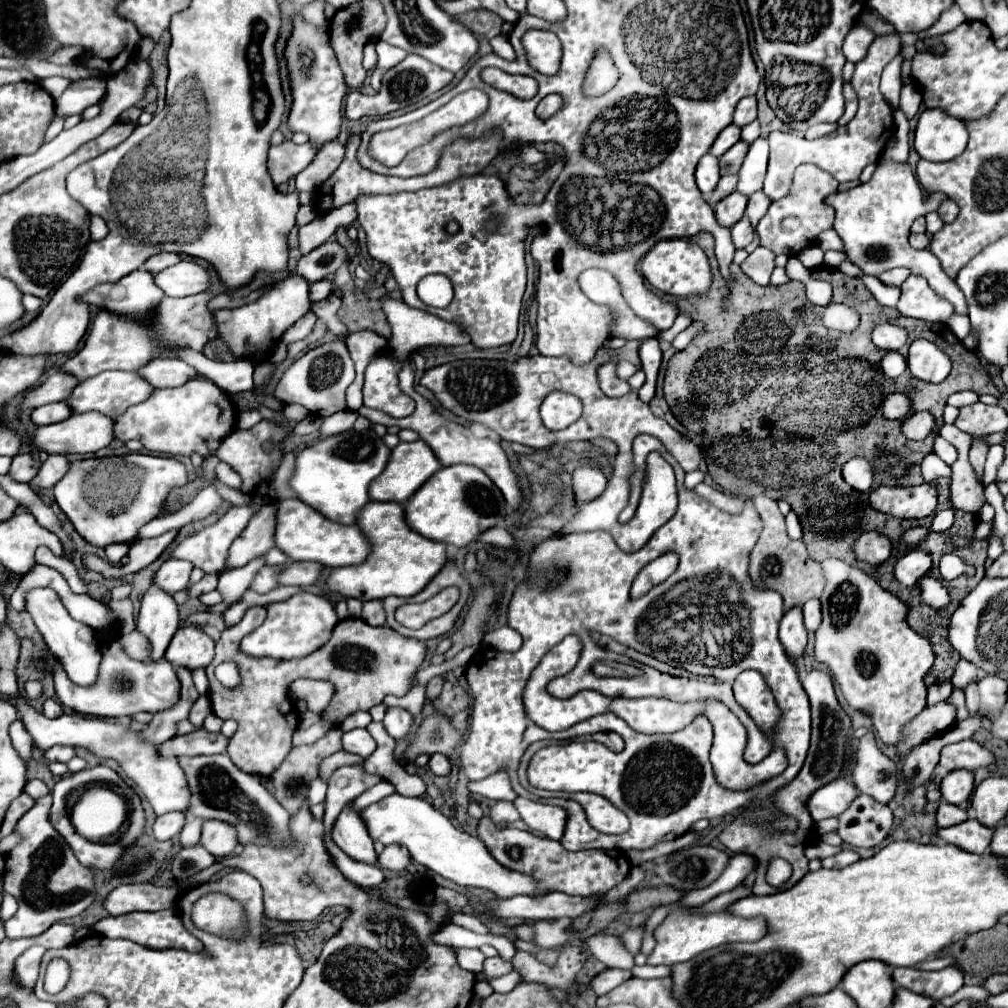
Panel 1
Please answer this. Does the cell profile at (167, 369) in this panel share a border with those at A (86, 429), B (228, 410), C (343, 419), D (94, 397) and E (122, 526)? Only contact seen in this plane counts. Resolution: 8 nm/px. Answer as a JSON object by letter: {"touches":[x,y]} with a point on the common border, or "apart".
{"A":"apart","B":{"touches":[174,386]},"C":"apart","D":{"touches":[144,379]},"E":"apart"}

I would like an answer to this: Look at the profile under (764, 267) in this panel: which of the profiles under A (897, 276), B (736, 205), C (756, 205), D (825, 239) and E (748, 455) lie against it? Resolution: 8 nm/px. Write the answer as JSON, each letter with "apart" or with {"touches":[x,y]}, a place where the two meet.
{"A":"apart","B":"apart","C":"apart","D":"apart","E":{"touches":[748,276]}}

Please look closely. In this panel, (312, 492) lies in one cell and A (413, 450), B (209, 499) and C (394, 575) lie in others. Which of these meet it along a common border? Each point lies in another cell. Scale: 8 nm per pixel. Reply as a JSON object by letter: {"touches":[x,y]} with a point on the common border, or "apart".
{"A":{"touches":[378,475]},"B":"apart","C":{"touches":[359,511]}}

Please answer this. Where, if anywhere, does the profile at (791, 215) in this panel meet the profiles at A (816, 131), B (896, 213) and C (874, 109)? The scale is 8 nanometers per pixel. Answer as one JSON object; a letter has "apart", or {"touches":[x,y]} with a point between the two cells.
{"A":"apart","B":{"touches":[831,206]},"C":{"touches":[794,173]}}

